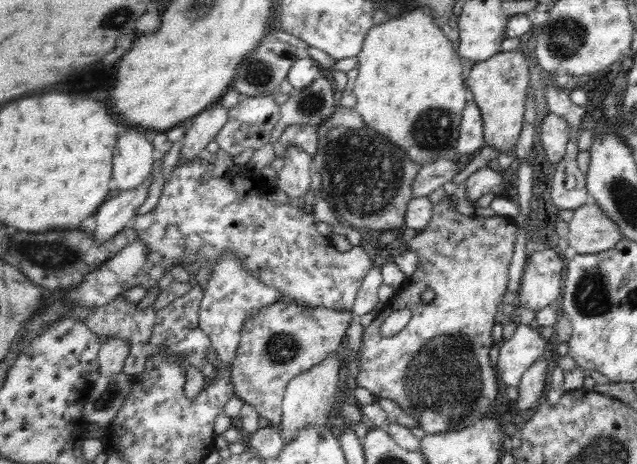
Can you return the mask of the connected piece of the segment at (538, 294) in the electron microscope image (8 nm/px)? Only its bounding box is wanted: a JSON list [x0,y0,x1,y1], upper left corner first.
[519,247,563,314]

